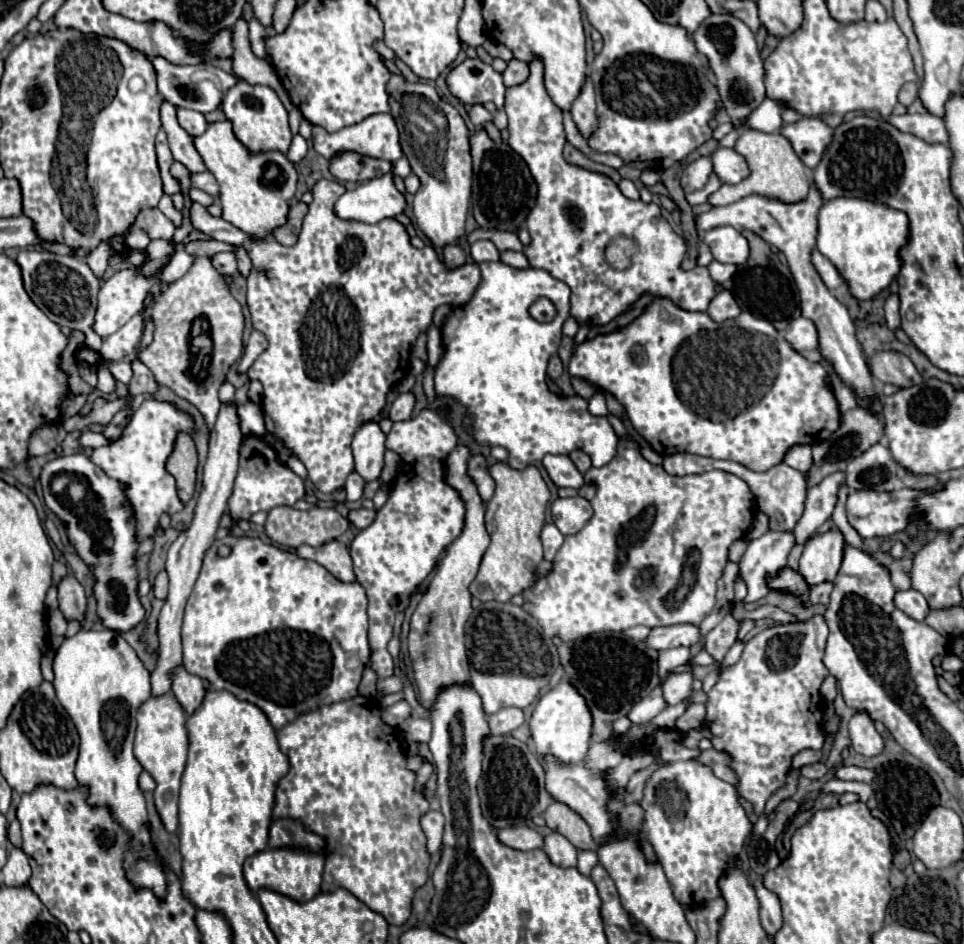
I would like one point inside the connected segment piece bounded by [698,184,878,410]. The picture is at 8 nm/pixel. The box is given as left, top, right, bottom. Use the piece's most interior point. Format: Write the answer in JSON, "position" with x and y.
{"position":[791,228]}

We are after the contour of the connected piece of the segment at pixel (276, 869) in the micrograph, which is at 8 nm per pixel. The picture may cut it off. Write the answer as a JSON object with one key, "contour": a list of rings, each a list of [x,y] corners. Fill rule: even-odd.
{"contour":[[[264,850],[254,856],[250,856],[244,862],[244,878],[248,888],[256,894],[258,890],[266,888],[278,894],[284,894],[296,902],[308,902],[314,896],[320,894],[320,882],[322,882],[322,870],[324,870],[324,858],[320,854],[312,854],[306,850]]]}

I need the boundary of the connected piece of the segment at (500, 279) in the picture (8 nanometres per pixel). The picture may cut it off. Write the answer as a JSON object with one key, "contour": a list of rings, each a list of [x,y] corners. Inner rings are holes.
{"contour":[[[482,262],[482,264],[478,264],[478,266],[480,266],[480,272],[482,272],[482,284],[478,286],[478,290],[476,290],[476,294],[472,296],[470,302],[466,302],[466,304],[462,304],[462,306],[454,308],[454,310],[450,312],[450,316],[446,318],[446,322],[444,322],[444,326],[442,326],[444,356],[440,358],[440,362],[438,362],[438,366],[436,366],[436,372],[434,372],[434,386],[436,386],[436,392],[438,392],[440,396],[458,398],[460,404],[468,406],[468,410],[470,410],[470,414],[472,414],[472,428],[470,428],[470,430],[472,430],[472,434],[474,434],[474,440],[476,440],[478,444],[504,446],[504,448],[510,452],[508,464],[510,464],[512,468],[522,470],[522,468],[526,468],[526,466],[530,466],[530,464],[534,464],[534,462],[540,462],[546,454],[570,454],[570,452],[574,452],[574,450],[584,450],[584,452],[592,458],[592,466],[596,466],[596,468],[608,464],[608,462],[614,458],[614,454],[616,454],[618,436],[616,436],[614,428],[610,426],[610,422],[606,420],[606,416],[594,416],[594,414],[590,414],[590,412],[588,412],[588,400],[586,400],[586,398],[582,398],[582,396],[578,396],[578,394],[574,394],[574,396],[558,396],[558,394],[554,394],[554,392],[548,388],[548,384],[546,384],[546,366],[548,366],[548,350],[550,350],[548,346],[550,346],[552,342],[556,342],[556,346],[552,348],[552,350],[556,350],[556,348],[558,348],[558,342],[562,340],[562,324],[564,324],[564,320],[570,316],[570,288],[568,288],[564,282],[556,280],[554,276],[550,276],[546,270],[538,270],[538,268],[520,270],[520,268],[508,266],[508,264],[504,264],[504,262]],[[540,296],[546,296],[546,298],[550,298],[550,300],[556,304],[558,314],[556,314],[556,318],[554,318],[552,322],[542,324],[542,322],[536,322],[536,320],[528,314],[530,304],[532,304],[536,298],[540,298]]]}

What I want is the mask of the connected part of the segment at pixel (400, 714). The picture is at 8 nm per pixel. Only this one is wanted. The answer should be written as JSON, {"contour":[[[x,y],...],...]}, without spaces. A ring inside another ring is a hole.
{"contour":[[[400,700],[398,704],[386,708],[386,710],[382,712],[382,718],[384,718],[386,724],[390,724],[390,726],[398,726],[398,724],[400,724],[402,720],[406,720],[410,714],[412,714],[410,704],[408,704],[406,700]]]}

